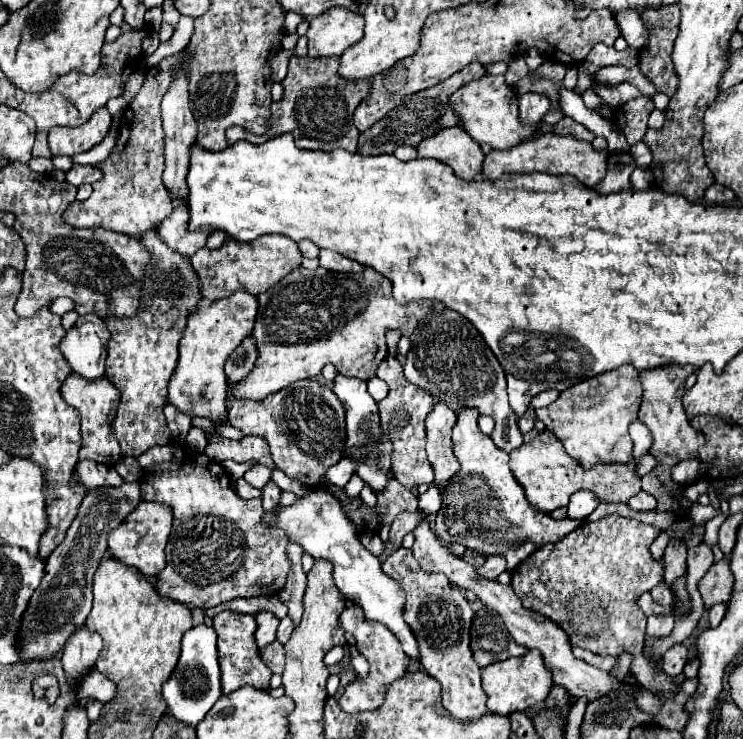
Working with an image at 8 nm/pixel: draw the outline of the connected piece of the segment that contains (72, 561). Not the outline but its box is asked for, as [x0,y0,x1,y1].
[20,482,138,660]

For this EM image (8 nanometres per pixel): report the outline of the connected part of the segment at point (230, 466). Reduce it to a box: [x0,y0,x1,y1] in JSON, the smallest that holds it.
[220,460,256,480]

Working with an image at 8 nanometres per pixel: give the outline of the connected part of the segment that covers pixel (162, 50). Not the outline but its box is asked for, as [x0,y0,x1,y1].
[146,18,194,66]

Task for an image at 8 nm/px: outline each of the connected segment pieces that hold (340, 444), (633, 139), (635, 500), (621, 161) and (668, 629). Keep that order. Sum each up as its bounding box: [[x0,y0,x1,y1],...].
[[230,380,344,488],[616,96,654,146],[628,492,656,512],[594,154,636,194],[646,616,675,637]]

